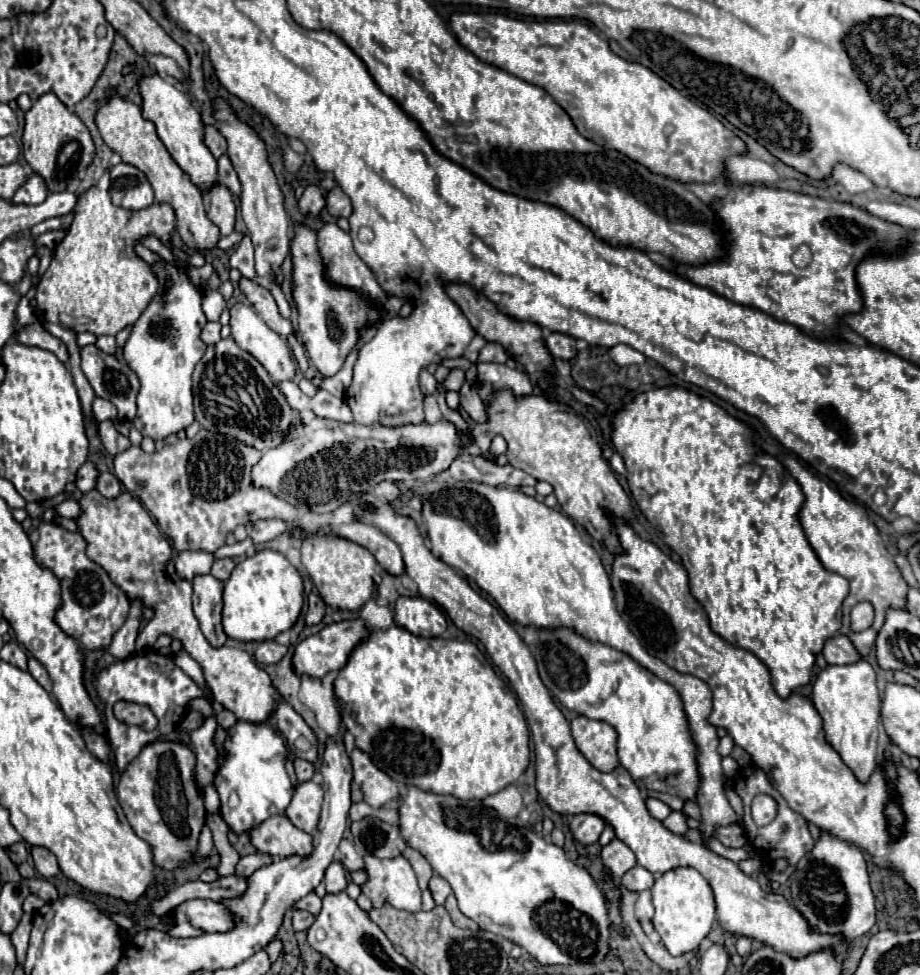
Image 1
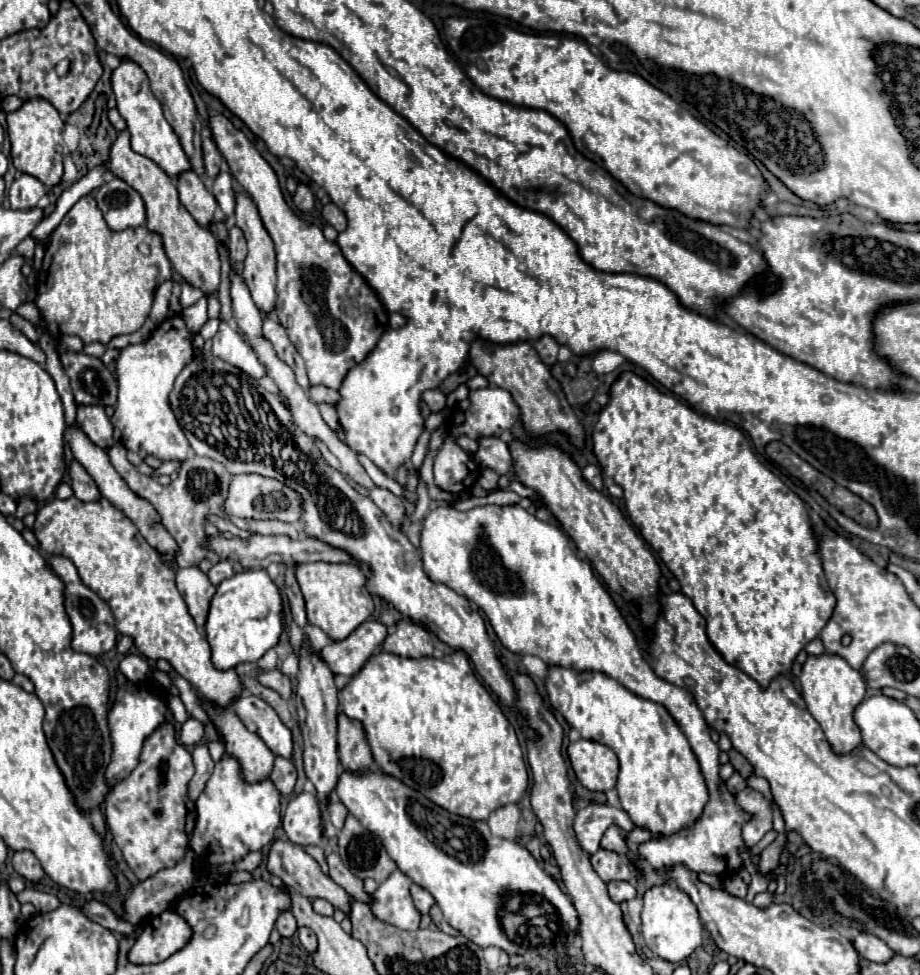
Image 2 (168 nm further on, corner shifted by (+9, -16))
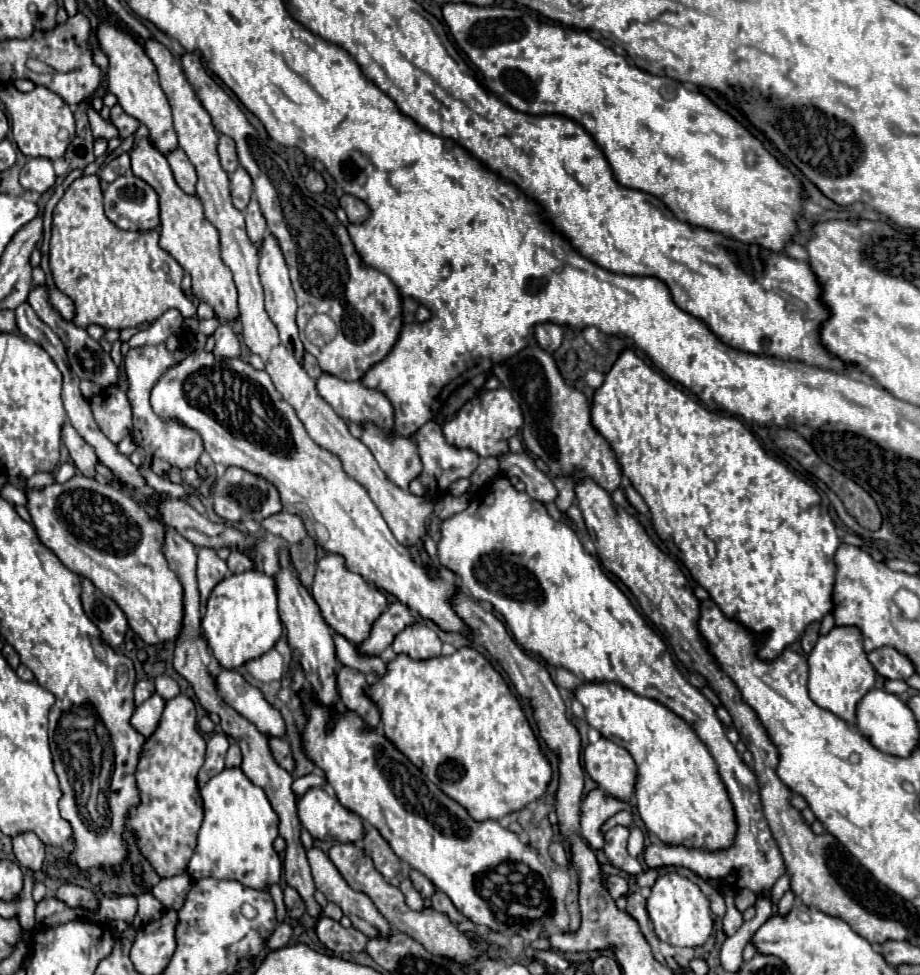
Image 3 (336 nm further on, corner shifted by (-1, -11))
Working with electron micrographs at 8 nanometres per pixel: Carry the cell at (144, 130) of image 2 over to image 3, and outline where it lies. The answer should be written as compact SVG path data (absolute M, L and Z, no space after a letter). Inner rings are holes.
M104 13L98 27L96 27L96 39L100 49L108 55L110 67L108 67L108 91L116 95L120 107L136 117L140 123L144 123L150 129L152 141L156 145L156 149L160 149L162 153L168 153L172 149L178 147L178 137L176 131L172 127L172 113L170 113L170 105L168 99L164 95L164 91L160 89L158 83L158 73L154 63L150 61L150 57L146 55L144 47L138 43L138 35L130 31L130 27L120 21L114 13Z

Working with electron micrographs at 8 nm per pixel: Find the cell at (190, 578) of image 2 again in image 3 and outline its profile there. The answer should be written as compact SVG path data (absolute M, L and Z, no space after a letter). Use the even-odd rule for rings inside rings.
M202 547L198 551L198 585L200 585L200 599L206 605L208 595L212 589L228 575L226 563L216 555L216 549Z

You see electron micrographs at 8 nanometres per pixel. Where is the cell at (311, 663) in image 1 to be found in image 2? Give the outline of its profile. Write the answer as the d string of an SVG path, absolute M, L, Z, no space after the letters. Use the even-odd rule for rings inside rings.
M366 620L348 638L330 642L320 650L320 658L328 664L332 674L354 676L364 662L382 646L386 626L376 620Z

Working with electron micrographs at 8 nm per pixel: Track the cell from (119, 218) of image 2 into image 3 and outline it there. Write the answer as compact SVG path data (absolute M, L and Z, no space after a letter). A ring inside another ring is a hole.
M126 173L104 191L104 213L120 229L144 231L160 225L158 195L142 179Z

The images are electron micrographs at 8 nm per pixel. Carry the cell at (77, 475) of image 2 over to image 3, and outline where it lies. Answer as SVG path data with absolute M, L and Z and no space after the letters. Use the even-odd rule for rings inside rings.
M66 421L64 427L62 427L62 443L66 445L72 461L76 463L78 471L88 475L88 477L94 477L96 471L94 471L94 465L96 465L96 453L94 449L74 431L74 427Z

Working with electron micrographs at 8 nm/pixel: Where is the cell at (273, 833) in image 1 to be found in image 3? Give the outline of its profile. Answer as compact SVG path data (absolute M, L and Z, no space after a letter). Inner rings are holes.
M308 849L308 861L310 861L310 867L312 867L316 889L320 889L328 901L336 903L342 909L342 913L352 921L352 927L356 927L358 931L362 931L368 939L374 939L374 935L390 935L390 931L392 931L390 923L378 913L378 909L374 907L374 903L370 903L370 897L364 895L364 893L360 893L360 891L354 891L342 879L342 875L338 873L338 869L334 867L334 863L328 859L326 853L322 853L320 849Z

